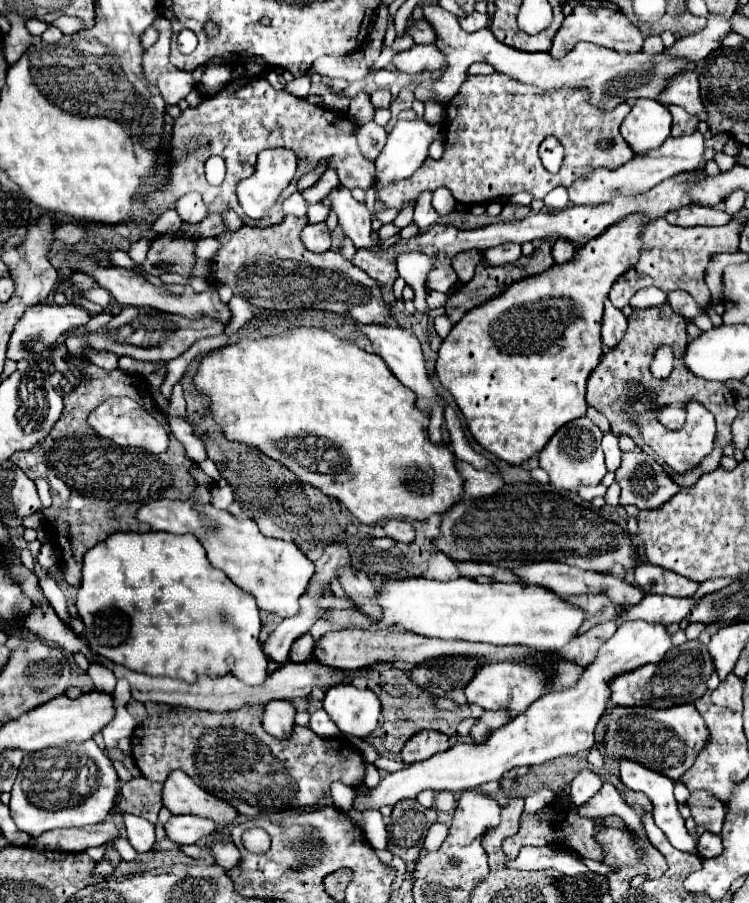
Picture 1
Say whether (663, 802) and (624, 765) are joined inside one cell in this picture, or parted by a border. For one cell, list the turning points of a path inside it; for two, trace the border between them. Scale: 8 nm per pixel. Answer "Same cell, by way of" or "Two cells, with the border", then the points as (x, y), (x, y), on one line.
Same cell, by way of (656, 783)

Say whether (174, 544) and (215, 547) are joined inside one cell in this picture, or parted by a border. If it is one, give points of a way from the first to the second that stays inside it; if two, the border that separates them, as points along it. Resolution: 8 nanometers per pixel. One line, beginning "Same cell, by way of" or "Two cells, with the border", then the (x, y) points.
Two cells, with the border (151, 530), (180, 535), (193, 534), (205, 549), (209, 562), (215, 568), (222, 570), (231, 579), (231, 582), (234, 582), (239, 588), (247, 592)

